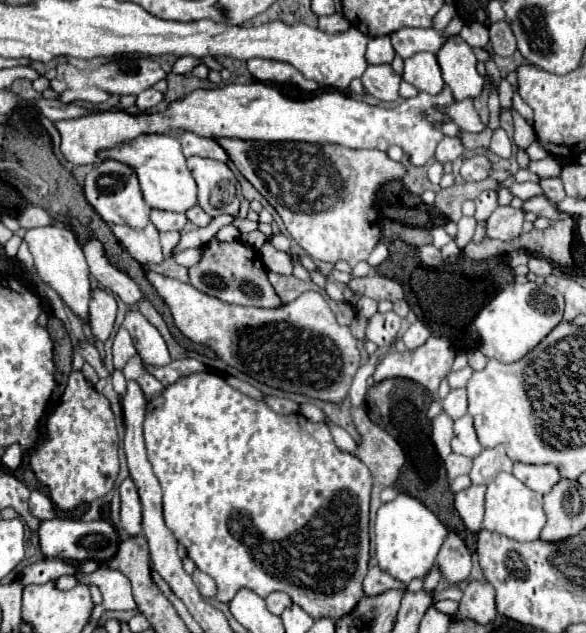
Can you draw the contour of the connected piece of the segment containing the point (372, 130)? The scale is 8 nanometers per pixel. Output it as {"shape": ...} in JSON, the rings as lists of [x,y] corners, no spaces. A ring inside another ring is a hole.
{"shape":[[[250,82],[250,84],[226,84],[220,88],[212,88],[212,90],[204,90],[204,88],[194,90],[188,96],[184,96],[182,100],[170,102],[162,112],[154,110],[154,112],[130,114],[126,110],[104,110],[104,112],[82,116],[82,118],[56,122],[56,128],[62,134],[62,154],[66,156],[66,160],[70,160],[74,164],[98,164],[98,162],[102,162],[102,158],[98,156],[100,150],[112,150],[124,142],[134,140],[140,134],[178,134],[184,130],[192,130],[194,134],[206,136],[206,138],[236,138],[236,140],[264,140],[264,142],[286,142],[286,140],[302,142],[304,140],[304,142],[316,142],[316,144],[326,144],[326,142],[342,144],[348,148],[384,150],[392,144],[398,144],[398,146],[402,146],[402,150],[406,154],[410,154],[412,164],[422,166],[434,156],[438,142],[444,138],[444,134],[440,130],[436,130],[434,124],[448,120],[448,116],[444,116],[438,110],[432,110],[432,106],[434,104],[446,106],[452,102],[454,102],[452,92],[448,92],[448,88],[444,88],[444,92],[436,94],[436,96],[428,96],[426,92],[420,92],[416,98],[404,100],[402,104],[398,104],[394,108],[370,106],[370,104],[356,100],[342,92],[320,92],[308,100],[290,100],[270,83]],[[422,112],[426,112],[428,118],[422,118]]]}

